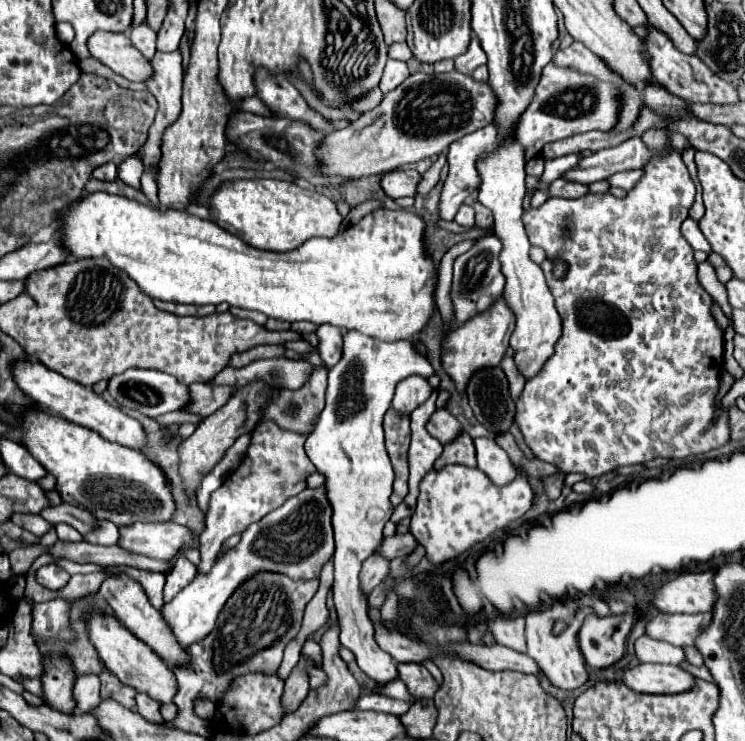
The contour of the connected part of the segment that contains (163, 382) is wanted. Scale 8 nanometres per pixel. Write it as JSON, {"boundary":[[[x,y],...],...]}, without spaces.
{"boundary":[[[131,367],[125,373],[113,375],[109,379],[107,385],[109,395],[117,401],[117,405],[127,407],[127,409],[135,409],[147,417],[157,417],[161,413],[169,413],[169,411],[177,411],[183,409],[183,405],[189,401],[189,389],[187,385],[179,383],[175,377],[157,371],[157,369],[137,369]]]}

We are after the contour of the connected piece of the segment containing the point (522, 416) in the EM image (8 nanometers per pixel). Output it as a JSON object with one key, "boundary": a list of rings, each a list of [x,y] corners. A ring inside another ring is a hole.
{"boundary":[[[655,127],[641,135],[643,143],[647,143],[647,147],[651,151],[659,151],[663,155],[653,155],[645,163],[641,179],[635,183],[635,187],[623,199],[617,199],[609,191],[607,193],[587,193],[587,195],[583,195],[579,199],[571,199],[571,201],[551,197],[539,209],[525,211],[525,217],[523,217],[531,245],[543,247],[547,251],[547,261],[541,263],[541,269],[543,269],[543,273],[547,277],[547,285],[555,297],[555,307],[563,319],[563,335],[555,343],[555,353],[545,361],[543,369],[527,381],[523,393],[517,401],[517,423],[519,423],[519,429],[525,437],[525,443],[531,447],[535,457],[555,465],[565,475],[567,473],[581,473],[587,479],[601,477],[601,475],[611,473],[623,465],[647,463],[655,457],[683,459],[689,455],[699,455],[699,453],[707,453],[711,449],[723,447],[729,441],[729,425],[727,425],[725,413],[721,413],[719,421],[711,425],[711,419],[715,415],[715,395],[719,389],[719,373],[721,373],[721,365],[723,365],[723,361],[721,361],[721,357],[723,357],[723,331],[717,327],[717,323],[711,315],[711,303],[713,303],[711,295],[697,281],[697,263],[693,259],[693,249],[683,239],[683,235],[679,231],[681,223],[687,219],[689,209],[693,205],[695,183],[693,183],[685,163],[681,161],[679,151],[675,151],[671,147],[671,141],[667,137],[669,137],[667,129],[655,129]],[[563,227],[569,227],[569,231],[571,231],[569,237],[563,235]],[[553,255],[561,255],[563,261],[567,263],[567,273],[563,279],[555,279],[551,275],[551,267],[553,267],[551,257]]]}

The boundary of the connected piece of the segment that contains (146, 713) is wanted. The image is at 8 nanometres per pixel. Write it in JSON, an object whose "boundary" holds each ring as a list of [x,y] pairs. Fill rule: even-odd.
{"boundary":[[[137,693],[137,709],[139,709],[139,715],[145,717],[147,721],[151,721],[151,723],[163,723],[161,713],[159,713],[159,707],[161,707],[159,701],[151,699],[145,693]]]}

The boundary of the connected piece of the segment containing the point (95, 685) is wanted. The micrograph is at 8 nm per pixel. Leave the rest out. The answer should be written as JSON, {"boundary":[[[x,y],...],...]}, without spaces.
{"boundary":[[[95,673],[81,675],[77,679],[77,683],[75,683],[73,695],[75,695],[79,711],[89,713],[91,709],[95,709],[101,703],[101,697],[99,697],[99,677]]]}

